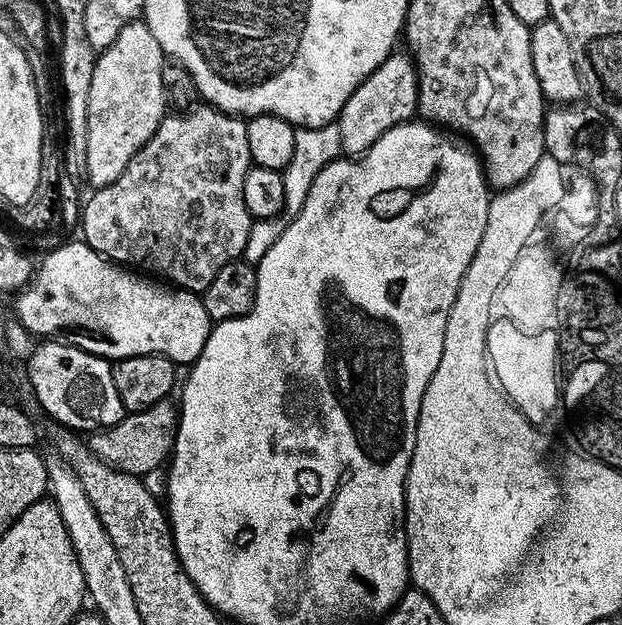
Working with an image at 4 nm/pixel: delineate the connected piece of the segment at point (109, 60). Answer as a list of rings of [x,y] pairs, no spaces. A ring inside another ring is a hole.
[[[138,20],[127,24],[127,28],[123,28],[123,32],[119,32],[119,37],[116,38],[115,44],[111,44],[106,50],[100,51],[97,56],[97,63],[95,64],[95,72],[91,72],[91,92],[89,93],[89,103],[87,104],[87,168],[85,169],[87,175],[87,182],[90,182],[90,187],[96,188],[99,186],[106,186],[111,184],[113,181],[118,178],[123,172],[123,168],[127,168],[127,164],[135,156],[135,152],[139,152],[139,148],[143,148],[143,144],[147,144],[147,140],[151,140],[151,136],[159,128],[159,124],[167,116],[167,103],[165,100],[165,89],[163,88],[163,64],[165,63],[167,55],[163,52],[163,48],[159,44],[159,40],[155,40],[155,35],[151,33],[151,28],[143,21]]]

